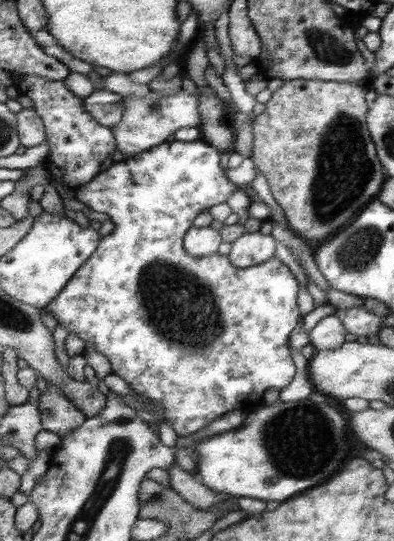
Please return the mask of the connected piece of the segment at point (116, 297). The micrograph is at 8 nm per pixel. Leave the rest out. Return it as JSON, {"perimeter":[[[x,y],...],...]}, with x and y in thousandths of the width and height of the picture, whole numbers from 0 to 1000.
{"perimeter":[[[444,259],[434,264],[416,262],[381,277],[345,285],[345,288],[317,290],[310,298],[289,299],[277,312],[259,320],[251,318],[228,336],[188,349],[193,370],[244,392],[274,396],[289,412],[289,423],[274,434],[266,433],[256,438],[244,466],[124,562],[107,569],[127,584],[137,584],[147,601],[165,606],[175,617],[193,617],[213,632],[228,632],[244,651],[264,654],[279,667],[282,688],[325,706],[343,725],[401,745],[416,760],[414,778],[434,787],[457,810],[510,797],[533,780],[558,773],[574,762],[591,758],[622,762],[640,756],[640,747],[655,747],[665,728],[680,717],[701,717],[701,713],[706,713],[706,721],[728,717],[744,704],[746,691],[754,689],[754,680],[746,680],[746,673],[741,673],[731,628],[736,628],[736,614],[756,603],[756,591],[761,591],[756,562],[751,562],[756,521],[751,521],[746,506],[731,499],[731,492],[693,473],[685,481],[657,490],[629,495],[602,494],[574,471],[558,473],[551,468],[508,479],[482,473],[467,462],[464,440],[482,418],[490,418],[492,403],[508,392],[528,390],[528,384],[541,386],[548,379],[574,375],[574,366],[594,355],[594,348],[602,344],[589,340],[576,331],[571,318],[558,314],[558,283],[553,277],[543,277],[538,268],[518,266],[518,261],[452,262]]]}

